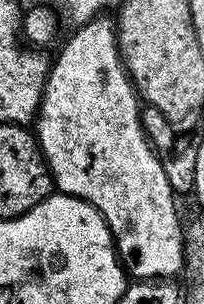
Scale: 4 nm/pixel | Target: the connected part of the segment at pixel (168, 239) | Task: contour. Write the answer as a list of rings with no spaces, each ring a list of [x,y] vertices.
[[[97,19],[94,23],[85,23],[65,44],[61,47],[57,59],[52,60],[49,76],[45,82],[45,92],[41,98],[41,107],[37,110],[35,120],[35,136],[38,146],[41,147],[41,155],[45,158],[45,164],[49,167],[49,172],[53,178],[53,186],[60,194],[70,195],[76,199],[87,201],[98,213],[104,217],[109,226],[109,232],[113,235],[113,243],[117,246],[117,258],[121,261],[121,266],[125,269],[126,276],[137,281],[169,281],[182,274],[184,263],[184,237],[182,235],[183,219],[177,216],[175,196],[171,185],[167,185],[167,173],[163,173],[163,165],[158,152],[153,152],[145,137],[145,131],[141,128],[141,111],[137,108],[139,96],[131,86],[128,74],[118,56],[115,46],[115,27],[112,22],[104,23]]]

